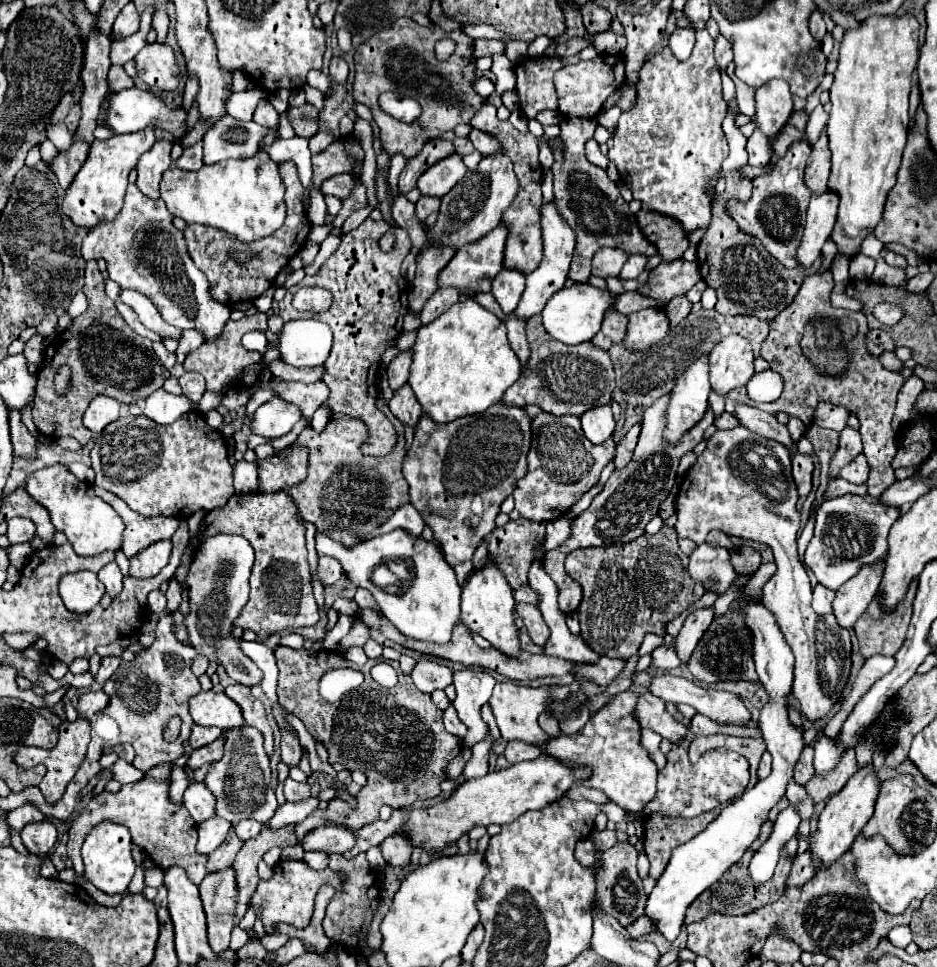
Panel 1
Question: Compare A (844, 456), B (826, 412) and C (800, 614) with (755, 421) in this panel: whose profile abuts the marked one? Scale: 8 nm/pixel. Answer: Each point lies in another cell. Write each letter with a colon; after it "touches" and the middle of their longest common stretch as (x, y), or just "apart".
A: apart
B: apart
C: touches (764, 437)

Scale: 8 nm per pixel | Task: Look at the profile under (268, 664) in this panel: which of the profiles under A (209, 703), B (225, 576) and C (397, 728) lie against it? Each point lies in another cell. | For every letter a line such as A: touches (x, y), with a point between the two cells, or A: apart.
A: apart
B: touches (252, 660)
C: touches (277, 677)

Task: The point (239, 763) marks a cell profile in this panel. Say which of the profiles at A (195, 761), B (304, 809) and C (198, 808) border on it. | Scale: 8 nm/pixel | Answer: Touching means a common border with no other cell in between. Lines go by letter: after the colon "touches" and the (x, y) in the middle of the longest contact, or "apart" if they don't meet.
A: touches (223, 750)
B: touches (271, 817)
C: touches (212, 794)

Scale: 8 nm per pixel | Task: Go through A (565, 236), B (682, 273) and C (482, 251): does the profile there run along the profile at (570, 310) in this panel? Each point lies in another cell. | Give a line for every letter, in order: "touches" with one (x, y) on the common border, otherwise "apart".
A: touches (549, 299)
B: touches (651, 298)
C: apart

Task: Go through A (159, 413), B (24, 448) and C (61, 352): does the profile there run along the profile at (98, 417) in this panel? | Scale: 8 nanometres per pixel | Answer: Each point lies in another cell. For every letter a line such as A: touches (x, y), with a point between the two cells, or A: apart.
A: apart
B: apart
C: touches (89, 404)

